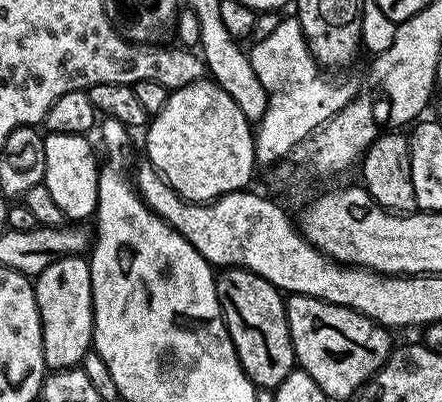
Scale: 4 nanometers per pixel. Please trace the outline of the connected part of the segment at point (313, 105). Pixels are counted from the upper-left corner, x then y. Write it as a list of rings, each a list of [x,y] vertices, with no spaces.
[[[295,17],[282,18],[281,24],[273,33],[258,43],[253,43],[249,60],[259,81],[263,81],[269,102],[260,123],[255,127],[258,164],[273,165],[284,160],[293,147],[344,109],[355,96],[355,88],[349,83],[337,83],[334,87],[329,84],[329,79],[325,76],[328,74],[313,59],[301,23]]]

